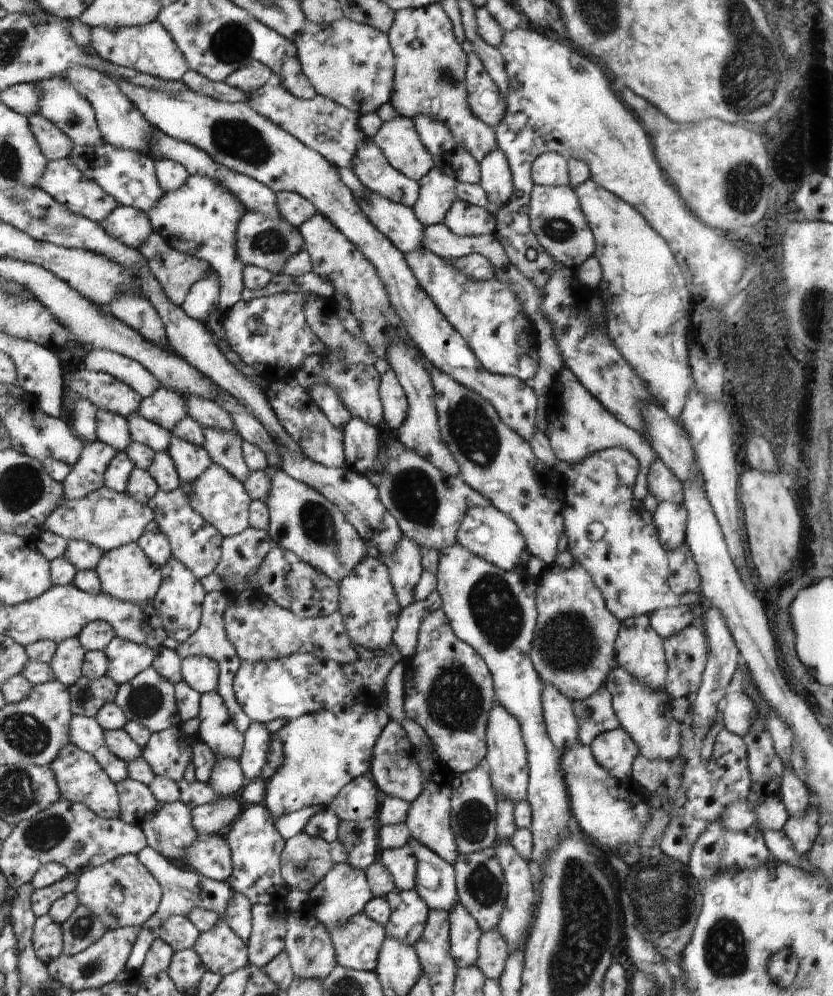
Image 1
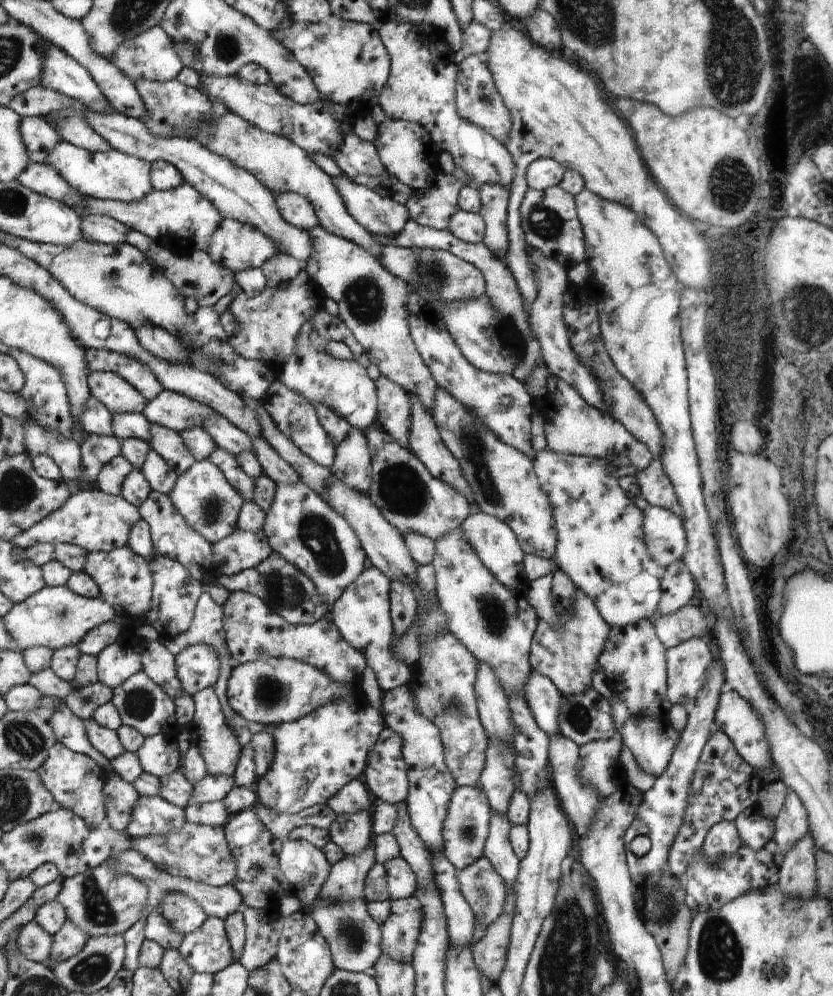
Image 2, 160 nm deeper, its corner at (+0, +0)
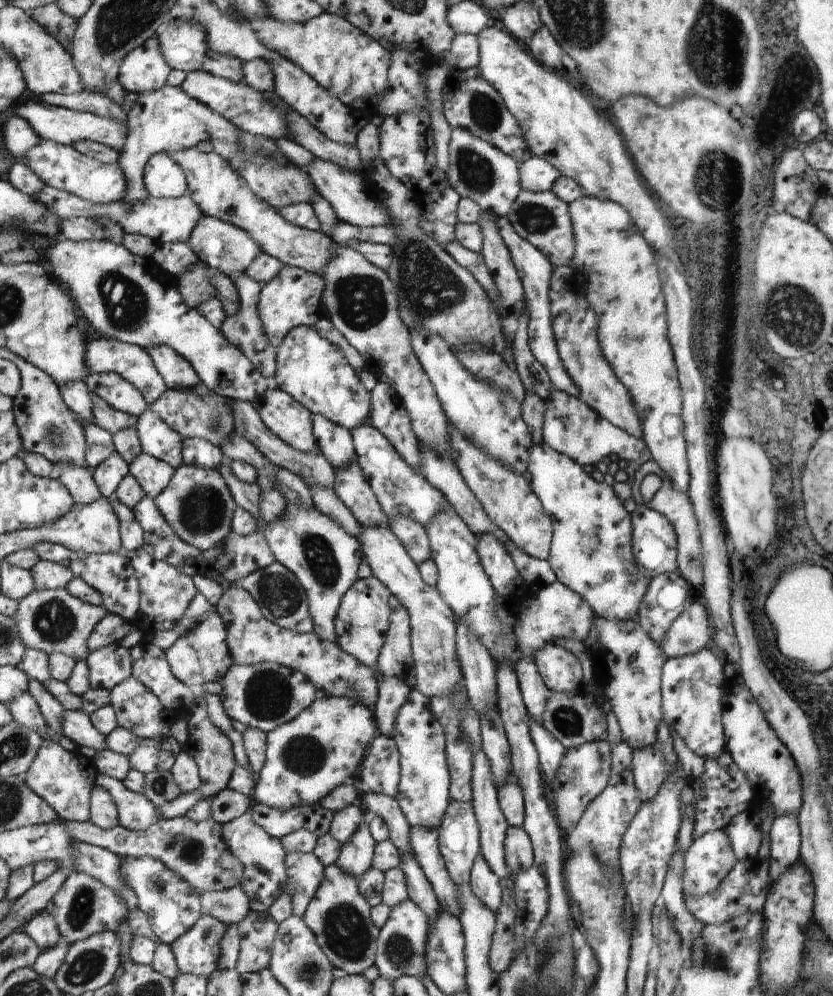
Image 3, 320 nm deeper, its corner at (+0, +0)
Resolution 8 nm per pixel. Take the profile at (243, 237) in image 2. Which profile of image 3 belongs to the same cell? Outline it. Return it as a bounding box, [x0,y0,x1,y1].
[190,214,262,277]

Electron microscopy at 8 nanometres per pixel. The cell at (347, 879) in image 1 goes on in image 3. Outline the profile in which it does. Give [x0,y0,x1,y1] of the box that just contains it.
[337,811,377,879]

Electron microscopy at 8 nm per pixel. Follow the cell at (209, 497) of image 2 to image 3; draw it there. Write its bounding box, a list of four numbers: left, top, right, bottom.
[153,464,237,552]

